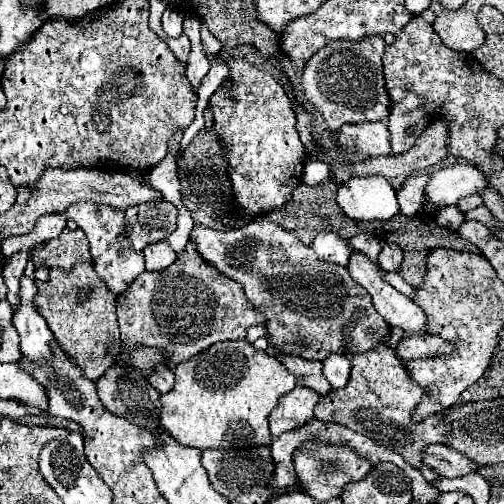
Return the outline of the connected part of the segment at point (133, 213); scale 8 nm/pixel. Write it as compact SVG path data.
M164 199L140 203L126 209L126 237L136 251L164 241L176 229L178 209Z

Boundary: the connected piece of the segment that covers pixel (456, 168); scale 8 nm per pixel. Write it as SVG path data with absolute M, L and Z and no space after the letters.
M456 163L446 169L436 171L424 189L424 203L434 205L434 209L442 209L448 205L456 205L458 199L466 195L474 195L478 189L484 189L486 175L478 171L470 163Z

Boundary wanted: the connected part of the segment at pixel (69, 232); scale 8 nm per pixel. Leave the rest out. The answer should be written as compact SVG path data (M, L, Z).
M64 229L58 239L46 243L44 249L34 249L32 259L46 263L48 267L72 269L76 261L88 261L88 239L82 229Z

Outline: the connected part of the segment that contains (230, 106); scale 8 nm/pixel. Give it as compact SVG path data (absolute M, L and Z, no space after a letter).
M220 55L230 73L224 85L210 97L210 109L214 111L214 131L224 139L222 155L228 161L228 179L232 183L234 205L238 209L236 221L222 217L218 223L238 229L242 217L256 217L280 209L292 191L302 183L304 145L294 129L296 113L284 93L282 85L264 69L256 69L242 57Z

